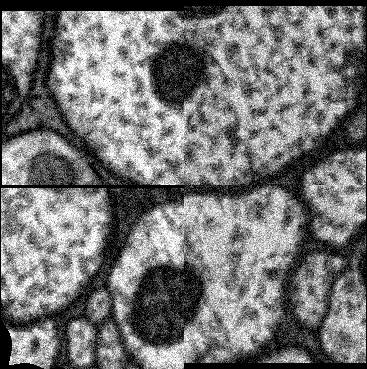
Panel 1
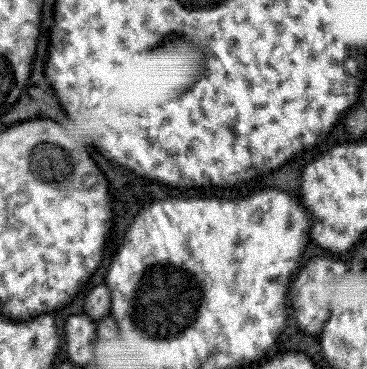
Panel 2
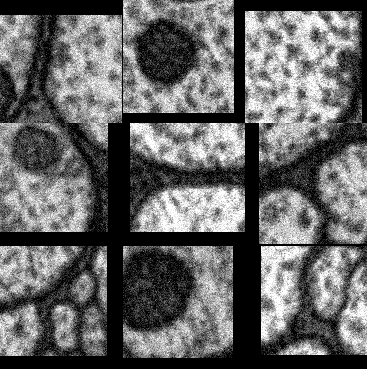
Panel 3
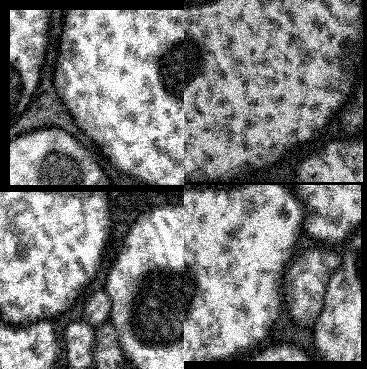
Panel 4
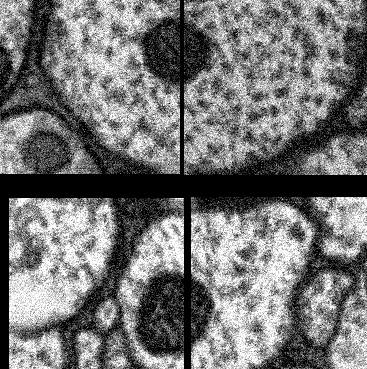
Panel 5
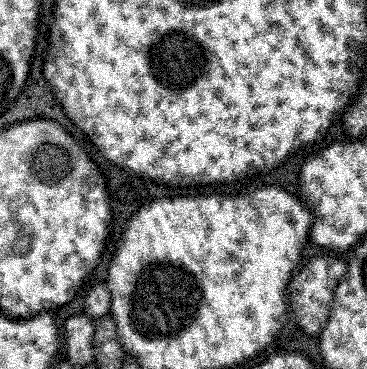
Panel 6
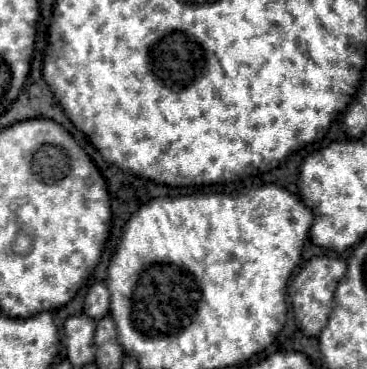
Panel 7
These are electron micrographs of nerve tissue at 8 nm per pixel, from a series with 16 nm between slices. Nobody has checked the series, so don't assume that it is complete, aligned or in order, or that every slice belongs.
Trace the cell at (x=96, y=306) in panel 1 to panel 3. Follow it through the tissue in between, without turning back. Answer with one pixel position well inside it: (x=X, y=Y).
(x=82, y=288)

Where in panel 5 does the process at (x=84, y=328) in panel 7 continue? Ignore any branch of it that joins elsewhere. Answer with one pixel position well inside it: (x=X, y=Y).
(x=89, y=343)

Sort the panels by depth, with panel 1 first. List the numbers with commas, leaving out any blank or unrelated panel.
1, 2, 3, 4, 5, 6, 7

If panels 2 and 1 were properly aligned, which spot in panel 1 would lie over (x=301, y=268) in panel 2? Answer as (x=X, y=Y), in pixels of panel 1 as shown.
(x=299, y=262)

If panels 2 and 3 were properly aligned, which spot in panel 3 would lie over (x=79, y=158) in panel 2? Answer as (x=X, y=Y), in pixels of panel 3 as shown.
(x=64, y=144)

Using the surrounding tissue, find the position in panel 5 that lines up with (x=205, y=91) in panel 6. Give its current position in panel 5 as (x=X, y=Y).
(x=205, y=81)

